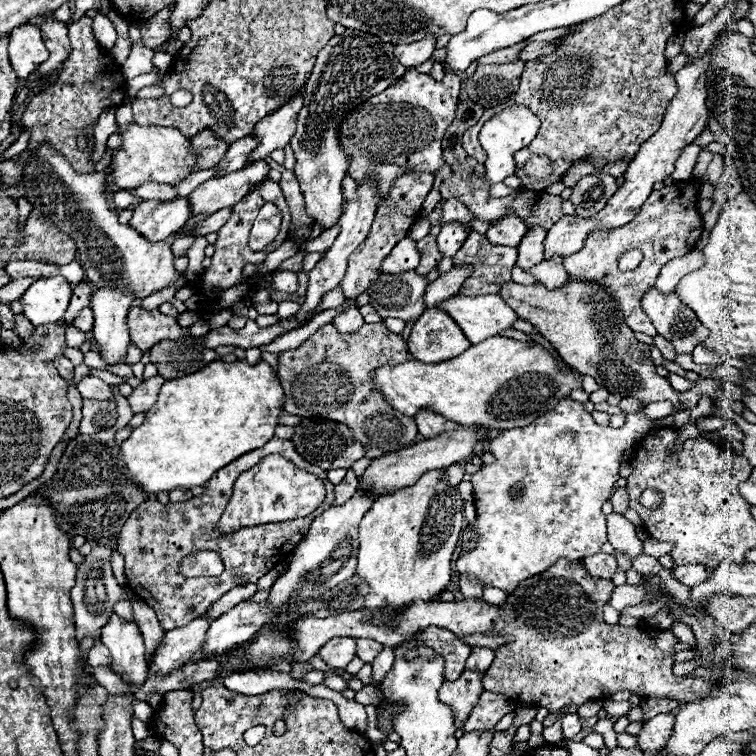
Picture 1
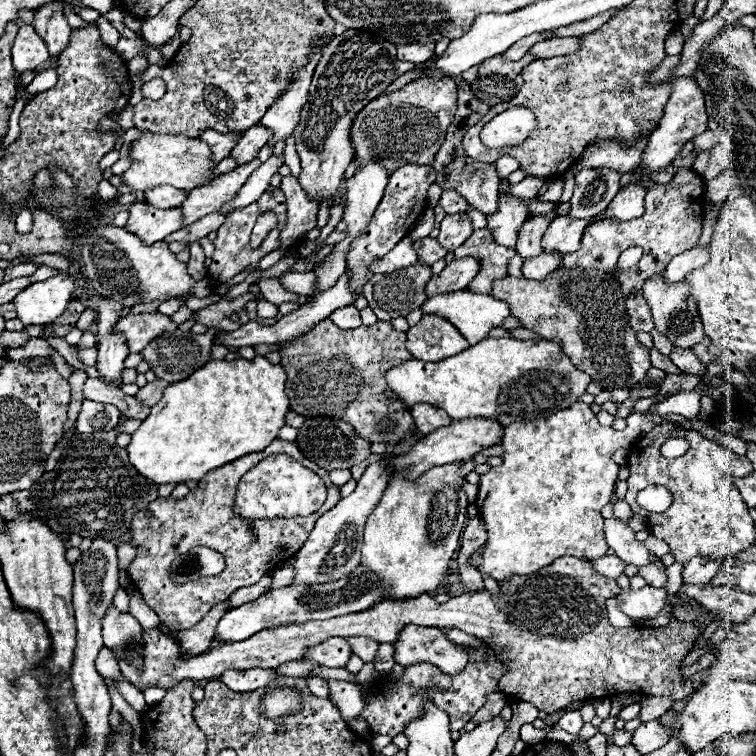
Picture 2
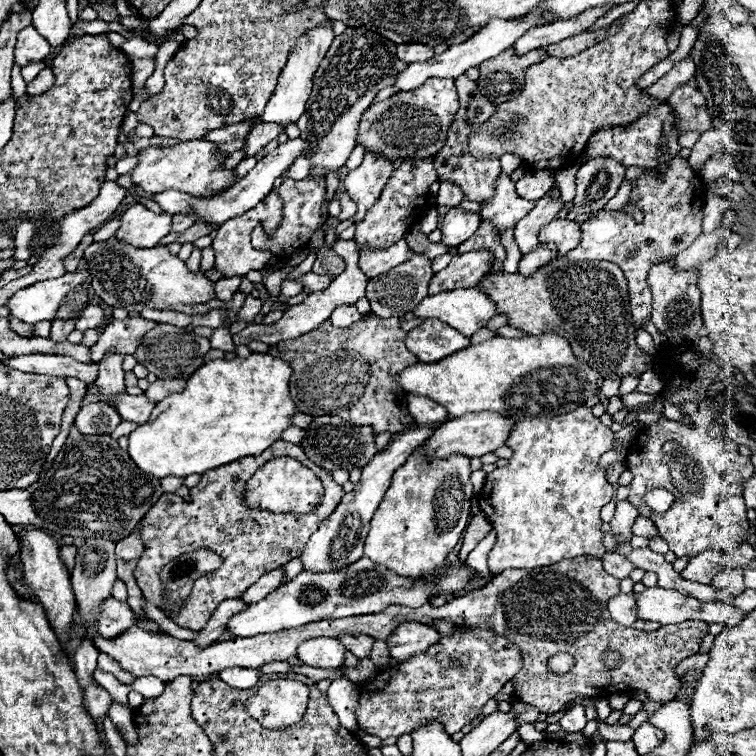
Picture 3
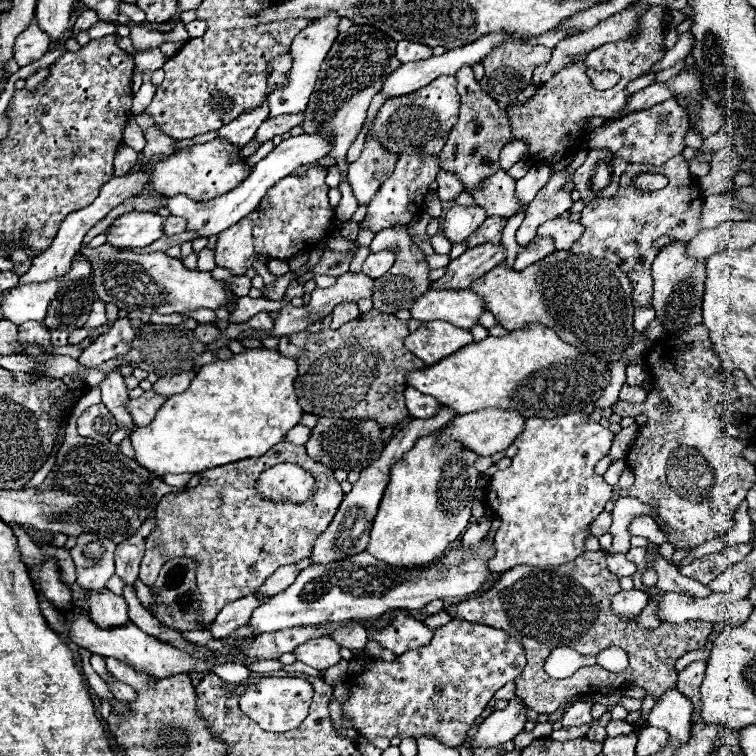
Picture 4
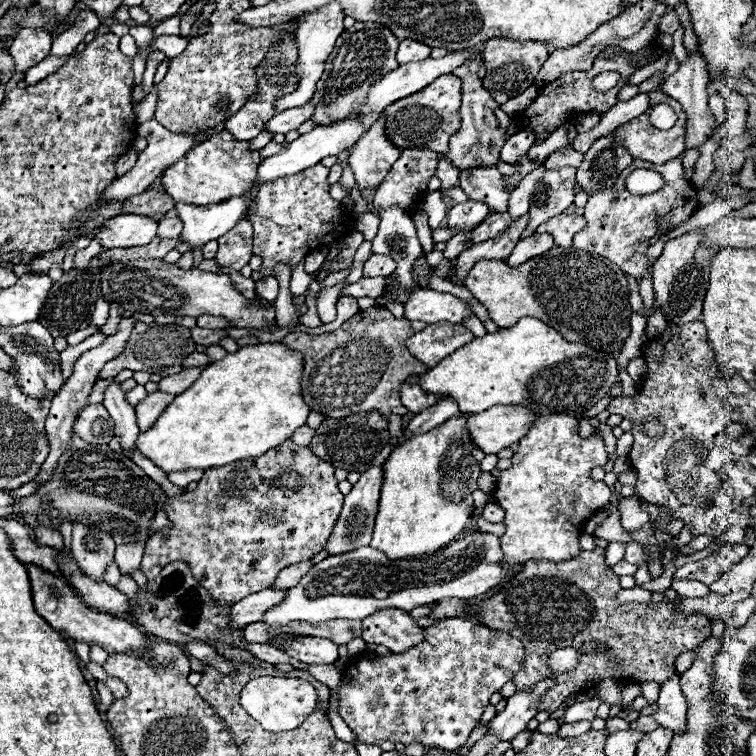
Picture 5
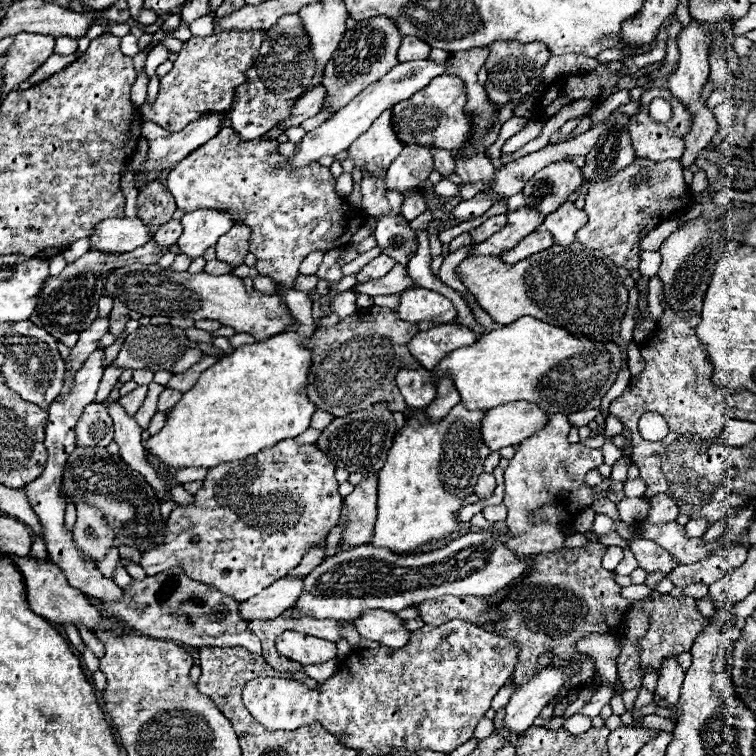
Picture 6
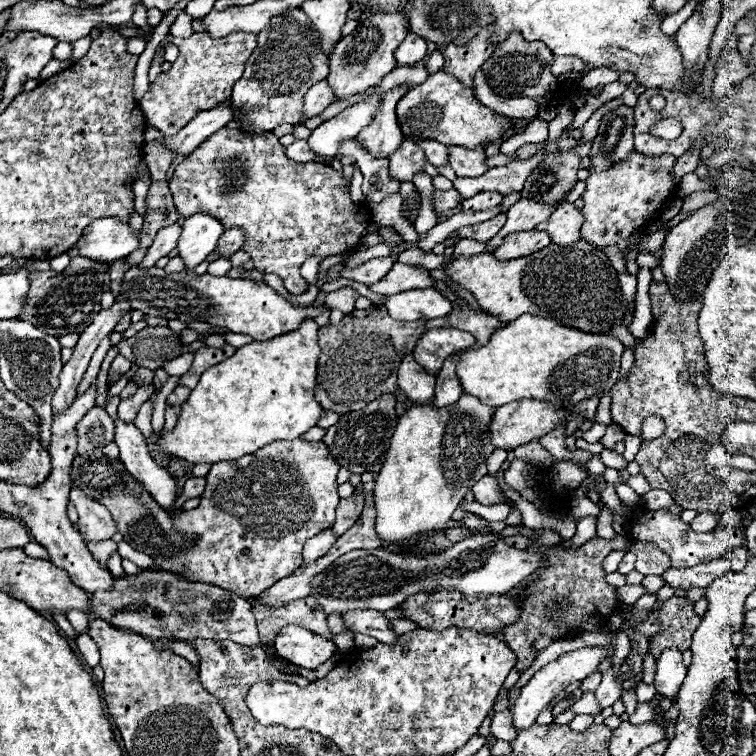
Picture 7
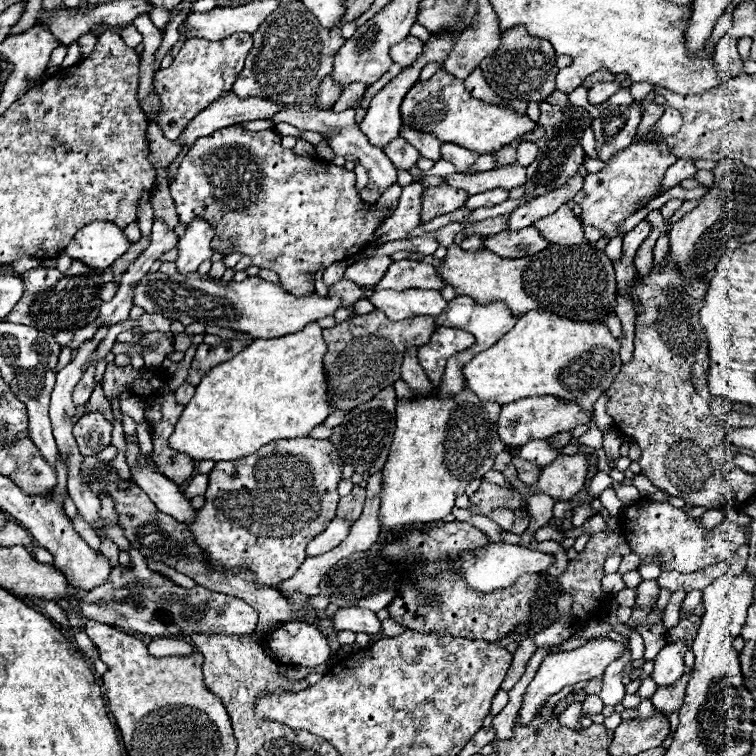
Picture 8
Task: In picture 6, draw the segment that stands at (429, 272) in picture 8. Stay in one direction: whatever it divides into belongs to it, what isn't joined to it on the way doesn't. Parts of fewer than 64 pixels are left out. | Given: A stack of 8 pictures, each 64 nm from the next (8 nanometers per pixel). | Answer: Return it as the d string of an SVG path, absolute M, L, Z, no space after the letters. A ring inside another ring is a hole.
M396 264L392 268L392 272L388 272L382 278L368 280L368 282L360 282L354 288L354 292L356 294L366 294L366 296L386 296L386 294L404 292L408 288L414 288L414 282L410 280L406 268L400 266L400 264Z

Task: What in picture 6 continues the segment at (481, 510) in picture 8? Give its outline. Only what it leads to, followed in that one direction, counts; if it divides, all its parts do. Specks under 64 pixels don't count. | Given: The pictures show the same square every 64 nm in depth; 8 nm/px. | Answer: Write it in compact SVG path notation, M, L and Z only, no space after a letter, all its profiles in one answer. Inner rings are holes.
M484 472L484 474L480 474L480 480L476 482L474 494L478 494L478 496L484 500L484 498L488 498L488 496L494 492L494 486L496 486L494 476L488 474L488 472Z

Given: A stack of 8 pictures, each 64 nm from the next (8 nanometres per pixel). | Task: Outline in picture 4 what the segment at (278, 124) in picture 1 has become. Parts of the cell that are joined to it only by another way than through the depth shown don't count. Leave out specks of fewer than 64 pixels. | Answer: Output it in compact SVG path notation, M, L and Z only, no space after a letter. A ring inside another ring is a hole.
M326 14L320 16L312 26L304 28L304 32L300 32L292 46L290 46L290 56L292 56L292 68L286 72L286 84L280 86L278 90L274 90L268 96L268 108L270 108L270 116L284 116L284 114L300 114L306 110L306 104L310 100L310 94L314 90L316 78L318 78L318 70L322 60L326 58L330 46L334 44L336 36L338 36L338 22L340 16L336 14Z

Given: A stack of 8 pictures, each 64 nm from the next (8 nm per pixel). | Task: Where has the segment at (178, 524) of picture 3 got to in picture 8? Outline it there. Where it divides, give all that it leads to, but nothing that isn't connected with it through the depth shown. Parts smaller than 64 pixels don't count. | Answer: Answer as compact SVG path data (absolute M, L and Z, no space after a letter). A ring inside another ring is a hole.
M310 436L276 440L252 456L220 462L208 474L210 482L204 494L206 502L196 510L188 530L194 534L196 544L202 548L206 562L212 568L244 568L254 576L258 586L276 586L300 568L306 558L306 544L312 540L312 536L324 532L324 528L334 520L340 500L336 488L340 482L342 466L344 464L336 456L336 448L330 444L330 440L314 440Z

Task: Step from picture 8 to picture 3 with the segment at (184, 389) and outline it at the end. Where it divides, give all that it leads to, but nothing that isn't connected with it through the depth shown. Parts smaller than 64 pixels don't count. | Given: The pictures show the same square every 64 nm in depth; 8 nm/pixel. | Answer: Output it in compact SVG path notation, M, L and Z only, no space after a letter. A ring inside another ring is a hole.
M116 394L112 398L112 404L118 408L120 416L130 422L144 424L150 418L150 412L154 404L146 396L130 396L130 394Z

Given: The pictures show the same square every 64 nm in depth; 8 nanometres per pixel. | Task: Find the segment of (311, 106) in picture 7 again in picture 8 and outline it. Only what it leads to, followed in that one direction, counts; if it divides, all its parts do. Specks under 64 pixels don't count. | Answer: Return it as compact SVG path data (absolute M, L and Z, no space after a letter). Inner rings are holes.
M326 76L322 82L320 82L320 86L318 86L318 92L314 94L316 98L314 98L314 104L318 106L318 108L332 108L334 106L334 102L340 98L340 86L332 80L332 76Z

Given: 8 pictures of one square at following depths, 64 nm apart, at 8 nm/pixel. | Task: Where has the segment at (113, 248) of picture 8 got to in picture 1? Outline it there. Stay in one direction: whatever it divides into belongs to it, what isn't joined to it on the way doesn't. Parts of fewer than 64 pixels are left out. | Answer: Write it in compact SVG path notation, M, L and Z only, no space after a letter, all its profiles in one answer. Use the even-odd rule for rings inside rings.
M188 198L158 202L158 200L144 200L134 206L134 216L130 226L146 236L150 242L160 242L172 236L180 226L192 216Z

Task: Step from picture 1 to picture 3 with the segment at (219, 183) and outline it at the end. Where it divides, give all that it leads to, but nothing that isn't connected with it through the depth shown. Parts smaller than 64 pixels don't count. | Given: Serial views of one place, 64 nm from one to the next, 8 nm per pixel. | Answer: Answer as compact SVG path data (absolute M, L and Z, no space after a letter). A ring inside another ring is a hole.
M252 156L252 158L244 158L244 160L236 166L236 170L234 170L234 172L236 172L236 180L242 180L242 178L256 166L256 162L258 162L258 160L256 160L254 156ZM174 214L172 220L172 232L184 232L186 228L190 228L196 222L194 214Z

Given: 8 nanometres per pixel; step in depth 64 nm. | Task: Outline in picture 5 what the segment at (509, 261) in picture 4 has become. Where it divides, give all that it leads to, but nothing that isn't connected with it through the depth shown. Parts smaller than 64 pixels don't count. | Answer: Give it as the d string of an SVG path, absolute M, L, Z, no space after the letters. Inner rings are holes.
M544 166L532 170L530 176L524 176L522 182L518 184L518 188L510 194L510 204L508 204L508 214L518 220L518 216L522 214L528 214L528 206L530 206L530 196L532 196L532 190L534 186L540 182L542 174L544 174Z

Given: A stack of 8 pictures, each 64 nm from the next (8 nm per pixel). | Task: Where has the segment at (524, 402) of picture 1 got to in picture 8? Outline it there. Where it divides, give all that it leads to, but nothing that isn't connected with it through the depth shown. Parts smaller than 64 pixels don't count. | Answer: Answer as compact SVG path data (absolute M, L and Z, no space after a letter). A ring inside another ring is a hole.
M532 310L520 316L516 326L492 348L464 364L462 374L466 386L480 400L492 400L500 406L530 396L554 396L574 400L584 412L592 412L594 402L610 388L620 366L620 344L606 324L576 322Z

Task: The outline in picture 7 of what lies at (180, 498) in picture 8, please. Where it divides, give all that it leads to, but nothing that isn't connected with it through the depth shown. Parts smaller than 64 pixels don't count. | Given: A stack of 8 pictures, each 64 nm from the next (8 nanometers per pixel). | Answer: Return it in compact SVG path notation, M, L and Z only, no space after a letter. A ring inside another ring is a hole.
M116 416L114 442L120 446L120 460L128 472L144 484L162 508L170 508L176 502L176 482L154 462L142 432L132 422L124 422Z

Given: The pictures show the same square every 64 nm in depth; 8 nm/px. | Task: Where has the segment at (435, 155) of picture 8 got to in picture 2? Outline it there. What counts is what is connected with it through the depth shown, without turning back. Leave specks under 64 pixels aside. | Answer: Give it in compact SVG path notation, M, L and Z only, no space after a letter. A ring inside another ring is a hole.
M442 192L438 206L444 208L446 214L466 214L468 202L458 194L458 192Z

